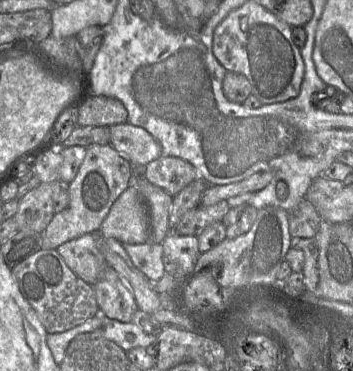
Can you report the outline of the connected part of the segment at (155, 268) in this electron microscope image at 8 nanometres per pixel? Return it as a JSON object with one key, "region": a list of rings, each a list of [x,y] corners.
{"region":[[[147,241],[141,244],[123,244],[131,261],[152,283],[158,283],[166,274],[162,243]]]}

